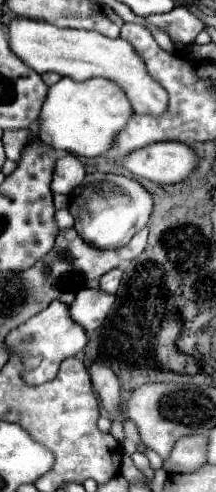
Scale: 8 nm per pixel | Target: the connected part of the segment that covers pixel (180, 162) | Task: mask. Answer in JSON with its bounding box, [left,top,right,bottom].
[121,142,197,184]

